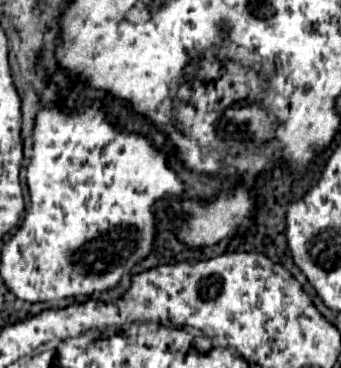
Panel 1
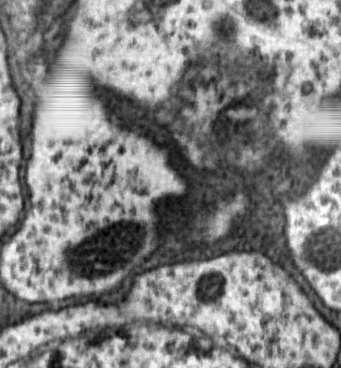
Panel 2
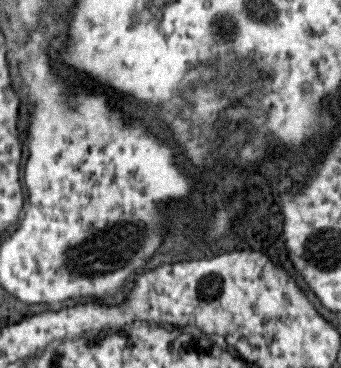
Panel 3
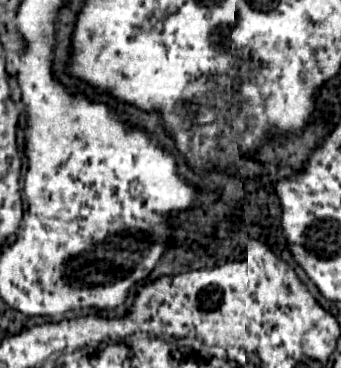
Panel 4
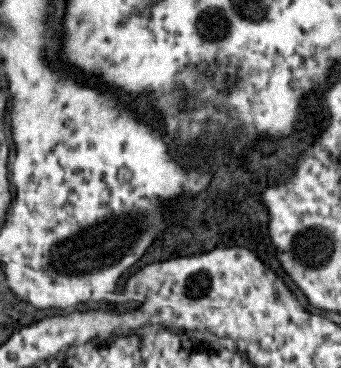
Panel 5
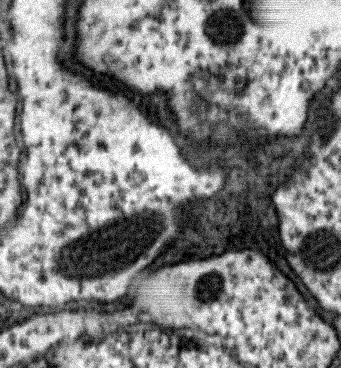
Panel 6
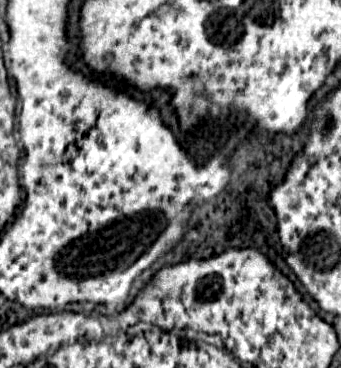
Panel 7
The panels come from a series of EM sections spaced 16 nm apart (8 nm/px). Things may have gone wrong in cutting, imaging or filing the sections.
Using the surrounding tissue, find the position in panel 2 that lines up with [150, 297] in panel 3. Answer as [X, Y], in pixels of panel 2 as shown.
[150, 297]

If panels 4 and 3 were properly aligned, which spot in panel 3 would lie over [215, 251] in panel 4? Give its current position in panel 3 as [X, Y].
[215, 240]

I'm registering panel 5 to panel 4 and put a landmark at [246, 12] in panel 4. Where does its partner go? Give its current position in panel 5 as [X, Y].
[235, 20]

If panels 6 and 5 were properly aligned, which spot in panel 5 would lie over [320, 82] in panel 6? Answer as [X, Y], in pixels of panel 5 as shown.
[309, 79]

